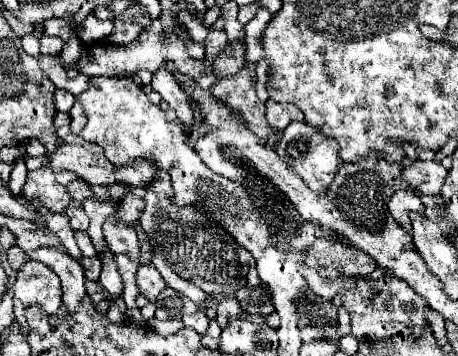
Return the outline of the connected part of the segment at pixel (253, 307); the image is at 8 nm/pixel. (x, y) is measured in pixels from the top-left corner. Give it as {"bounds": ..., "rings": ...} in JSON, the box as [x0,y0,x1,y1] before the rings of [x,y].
{"bounds":[235,267,275,315],"rings":[[[255,267],[249,269],[247,273],[247,283],[235,293],[235,299],[239,301],[241,309],[249,315],[271,315],[275,313],[273,301],[271,301],[271,291],[269,287],[257,277]]]}

